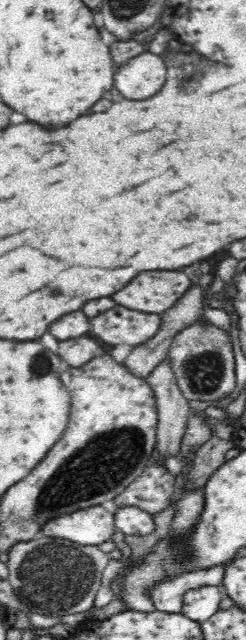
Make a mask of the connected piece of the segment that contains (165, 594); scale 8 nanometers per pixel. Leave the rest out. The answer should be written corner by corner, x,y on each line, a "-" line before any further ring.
223,564
206,570
197,570
156,585
150,591
155,609
167,613
181,612
183,593
189,591
189,589
195,589
195,587
203,587
203,585
221,587
225,566

